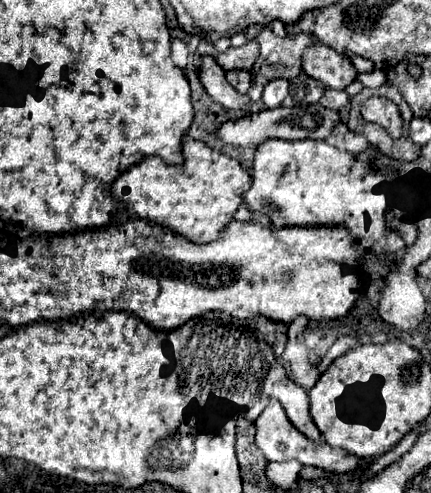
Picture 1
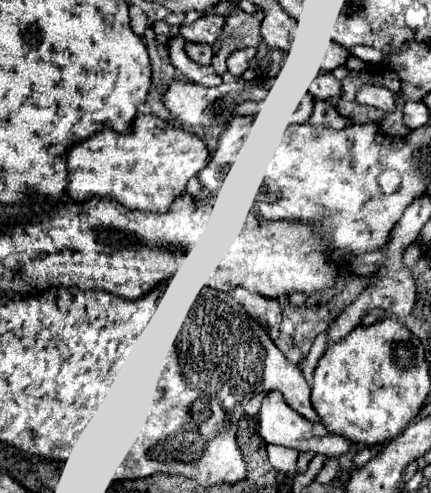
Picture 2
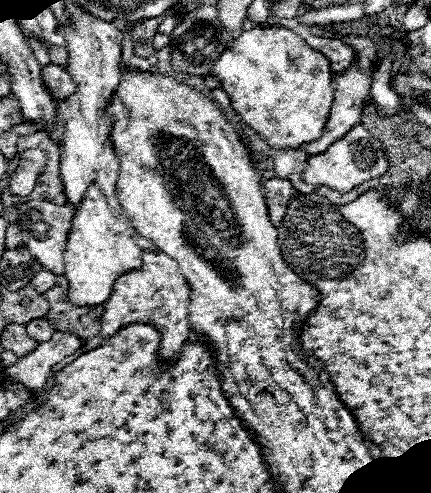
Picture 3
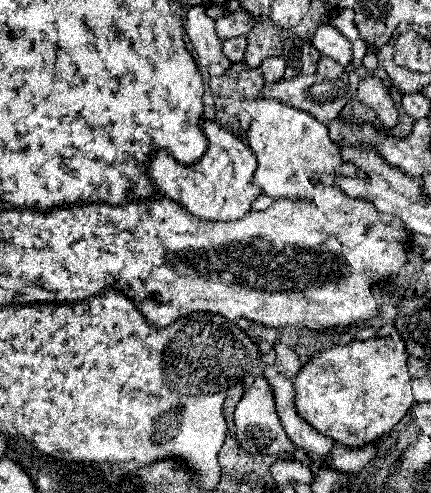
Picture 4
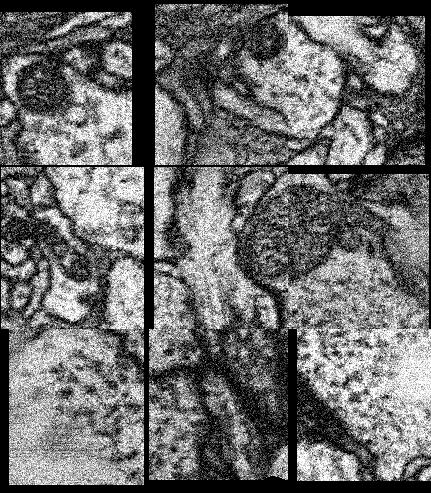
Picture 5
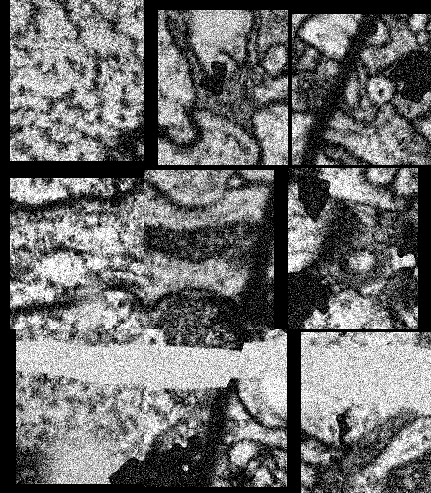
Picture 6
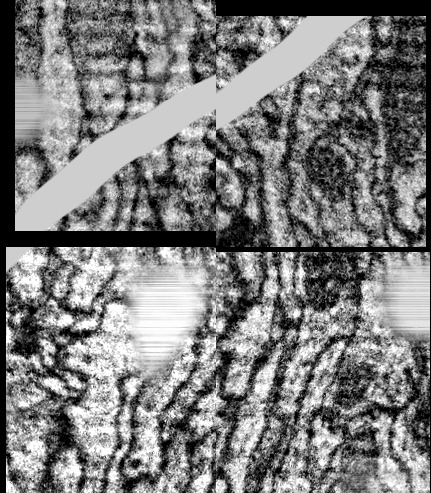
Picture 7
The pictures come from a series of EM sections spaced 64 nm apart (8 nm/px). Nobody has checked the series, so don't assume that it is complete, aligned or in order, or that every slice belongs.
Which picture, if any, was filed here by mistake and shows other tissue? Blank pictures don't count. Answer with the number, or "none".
7

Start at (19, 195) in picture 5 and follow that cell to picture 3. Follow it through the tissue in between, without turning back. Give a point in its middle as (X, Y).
(14, 238)

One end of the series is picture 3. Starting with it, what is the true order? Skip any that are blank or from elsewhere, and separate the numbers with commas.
3, 4, 6, 1, 2, 5

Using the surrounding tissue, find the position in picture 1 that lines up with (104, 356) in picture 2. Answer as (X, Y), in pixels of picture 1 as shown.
(136, 382)

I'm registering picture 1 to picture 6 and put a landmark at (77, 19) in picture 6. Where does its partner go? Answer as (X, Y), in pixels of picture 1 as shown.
(80, 50)

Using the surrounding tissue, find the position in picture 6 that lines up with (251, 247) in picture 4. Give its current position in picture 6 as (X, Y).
(238, 228)

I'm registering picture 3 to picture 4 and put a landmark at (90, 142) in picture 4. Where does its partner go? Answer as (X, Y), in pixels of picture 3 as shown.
(178, 432)

